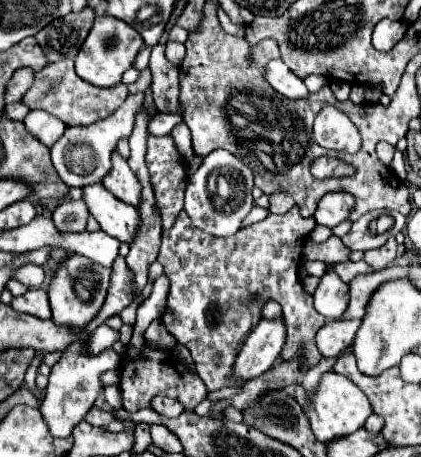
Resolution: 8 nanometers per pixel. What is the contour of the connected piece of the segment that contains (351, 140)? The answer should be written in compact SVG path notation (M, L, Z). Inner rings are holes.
M326 106L316 116L312 139L328 150L344 150L354 154L360 148L360 134L356 126L348 120L348 116L332 106Z

